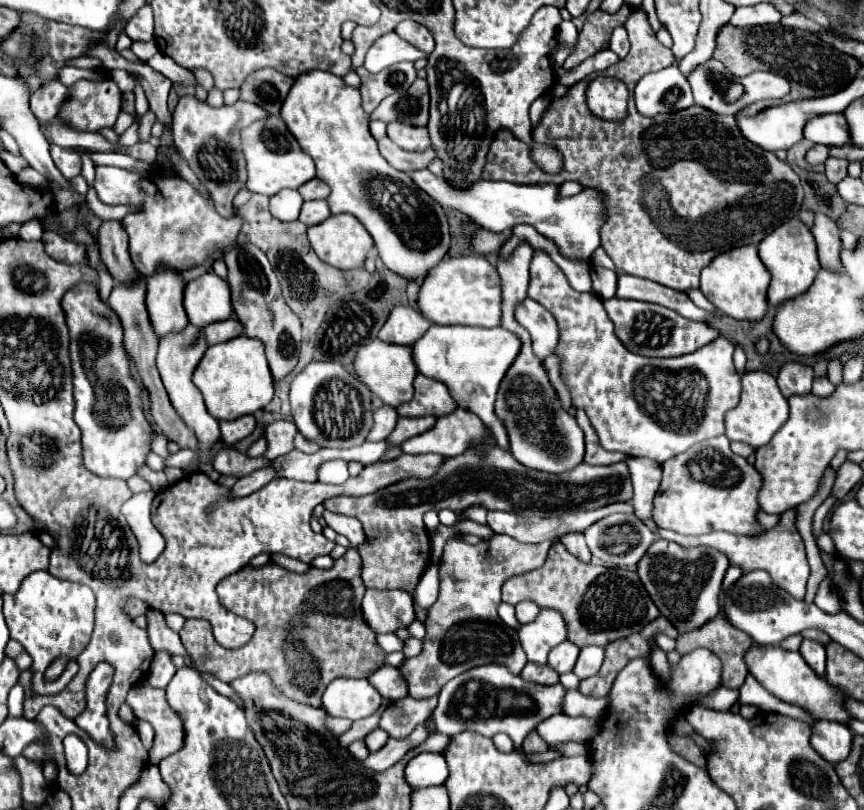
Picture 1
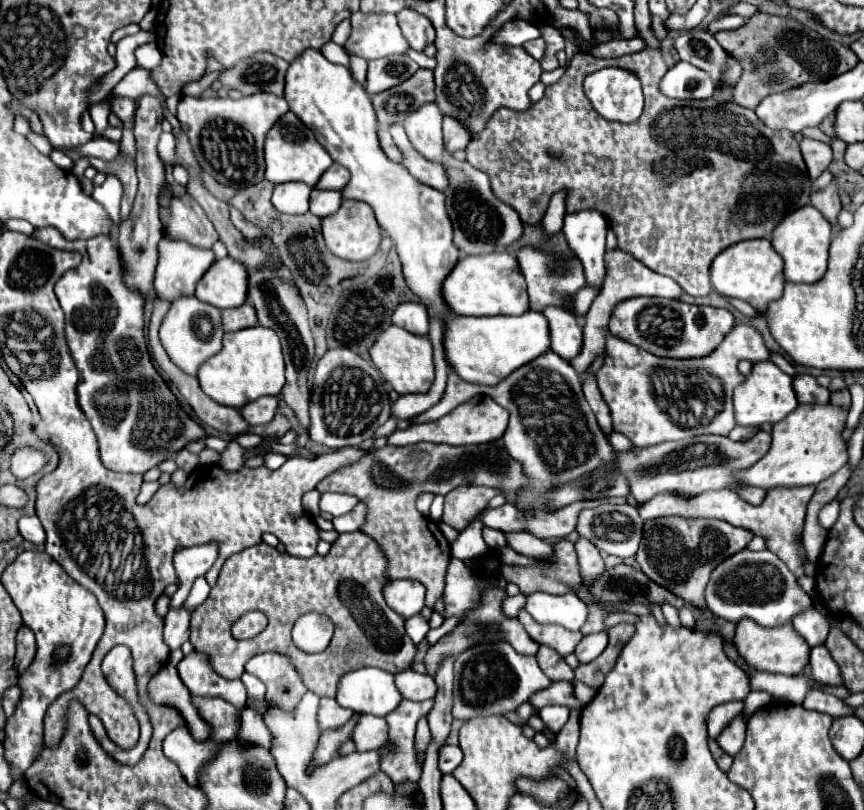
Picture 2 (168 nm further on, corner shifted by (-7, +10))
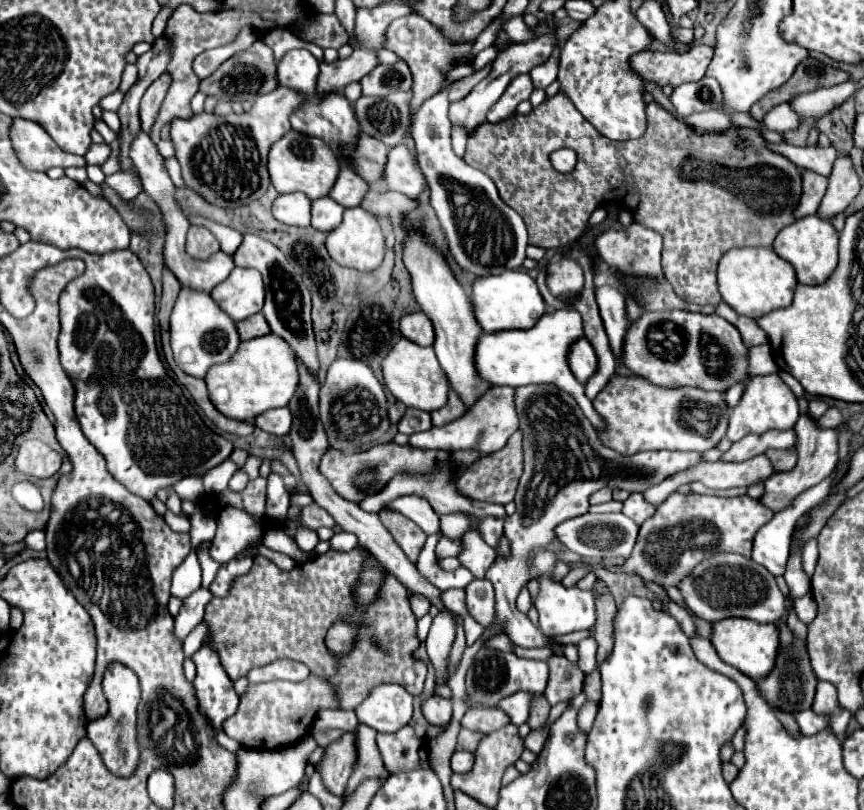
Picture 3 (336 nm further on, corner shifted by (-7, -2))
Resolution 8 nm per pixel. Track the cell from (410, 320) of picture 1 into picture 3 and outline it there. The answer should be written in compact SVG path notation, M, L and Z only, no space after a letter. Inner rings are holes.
M422 312L406 314L400 320L400 332L402 332L404 338L416 342L418 346L432 346L434 344L432 322Z

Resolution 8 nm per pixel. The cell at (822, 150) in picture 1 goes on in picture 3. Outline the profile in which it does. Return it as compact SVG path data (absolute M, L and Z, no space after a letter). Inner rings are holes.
M802 170L802 180L804 180L804 192L796 208L796 218L816 214L820 200L826 194L826 186L828 186L828 178L816 174L814 170Z

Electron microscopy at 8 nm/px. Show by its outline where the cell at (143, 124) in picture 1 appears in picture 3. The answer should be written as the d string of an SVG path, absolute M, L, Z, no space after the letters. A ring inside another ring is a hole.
M162 74L162 76L146 90L146 94L142 96L142 102L140 102L140 120L142 120L142 132L146 132L146 134L150 134L152 124L156 122L158 108L160 108L162 100L164 100L168 82L170 82L168 74Z

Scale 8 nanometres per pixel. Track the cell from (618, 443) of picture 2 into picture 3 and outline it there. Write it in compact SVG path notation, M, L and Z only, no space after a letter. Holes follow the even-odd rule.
M556 310L550 314L544 314L536 326L528 330L500 330L496 334L480 334L474 350L474 364L478 370L478 376L490 384L490 388L496 386L524 386L524 384L556 384L562 386L562 390L568 390L574 394L576 402L580 404L586 418L592 422L594 430L604 432L604 418L594 410L592 402L584 396L584 386L572 376L566 354L570 344L582 336L582 318L576 310Z

